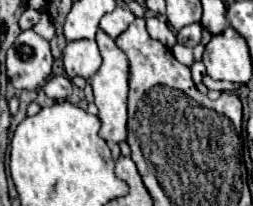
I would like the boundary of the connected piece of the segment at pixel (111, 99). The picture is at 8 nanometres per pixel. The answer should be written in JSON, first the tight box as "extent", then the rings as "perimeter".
{"extent":[92,30,128,142],"perimeter":[[[98,30],[96,32],[96,42],[102,54],[102,66],[96,70],[92,82],[94,88],[94,98],[96,98],[96,106],[98,106],[98,116],[102,120],[102,128],[100,128],[100,136],[106,142],[124,142],[128,132],[126,132],[126,120],[128,120],[128,112],[126,112],[126,94],[128,94],[128,58],[126,54],[116,46],[114,38],[106,36],[106,32]]]}

